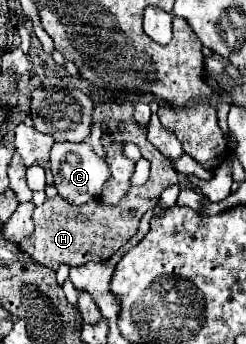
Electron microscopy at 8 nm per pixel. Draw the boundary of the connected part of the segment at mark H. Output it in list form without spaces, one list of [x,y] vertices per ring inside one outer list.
[[[131,113],[127,115],[125,129],[115,133],[113,137],[121,139],[121,141],[131,141],[141,149],[143,157],[151,163],[149,179],[141,187],[131,187],[127,197],[123,197],[119,201],[119,205],[107,205],[101,199],[95,199],[81,207],[75,207],[75,205],[69,205],[67,201],[63,201],[61,197],[45,199],[45,203],[35,207],[35,211],[33,211],[35,231],[19,245],[19,249],[23,253],[27,253],[33,261],[37,261],[39,265],[45,265],[45,267],[57,271],[57,267],[63,263],[69,267],[77,267],[77,265],[83,265],[89,261],[109,259],[121,245],[125,245],[135,235],[135,231],[139,227],[139,219],[157,205],[162,191],[169,185],[179,183],[179,173],[173,169],[171,161],[165,155],[161,155],[147,141],[147,127],[137,125]]]

